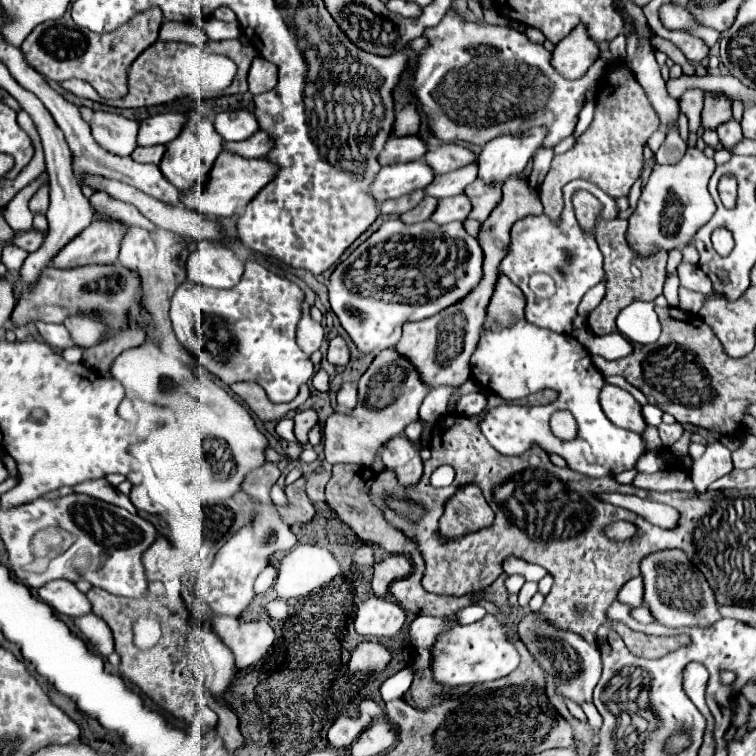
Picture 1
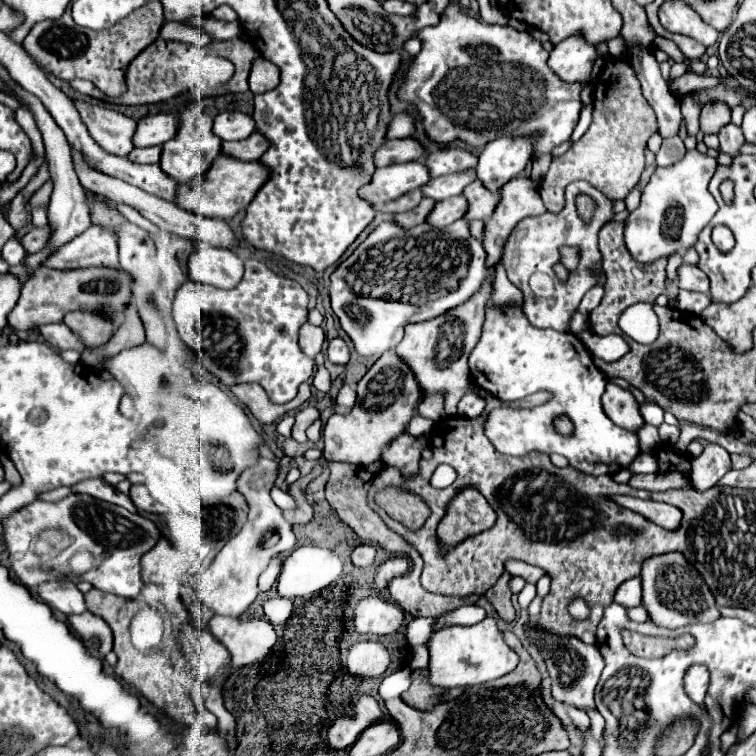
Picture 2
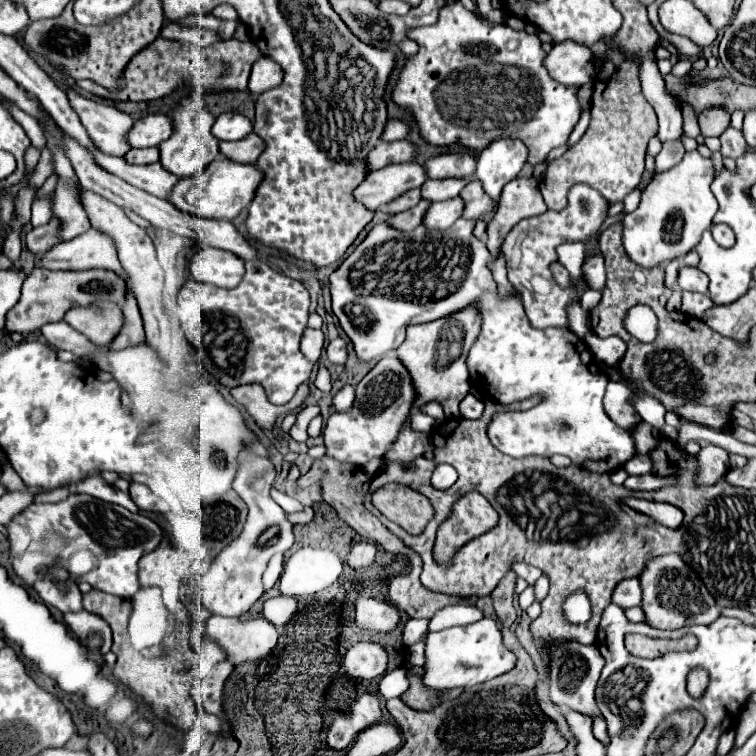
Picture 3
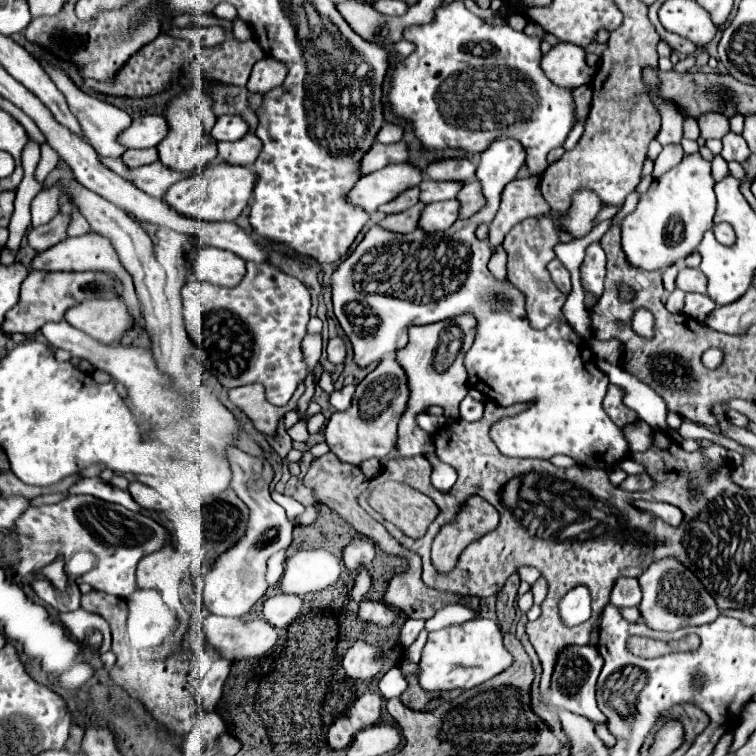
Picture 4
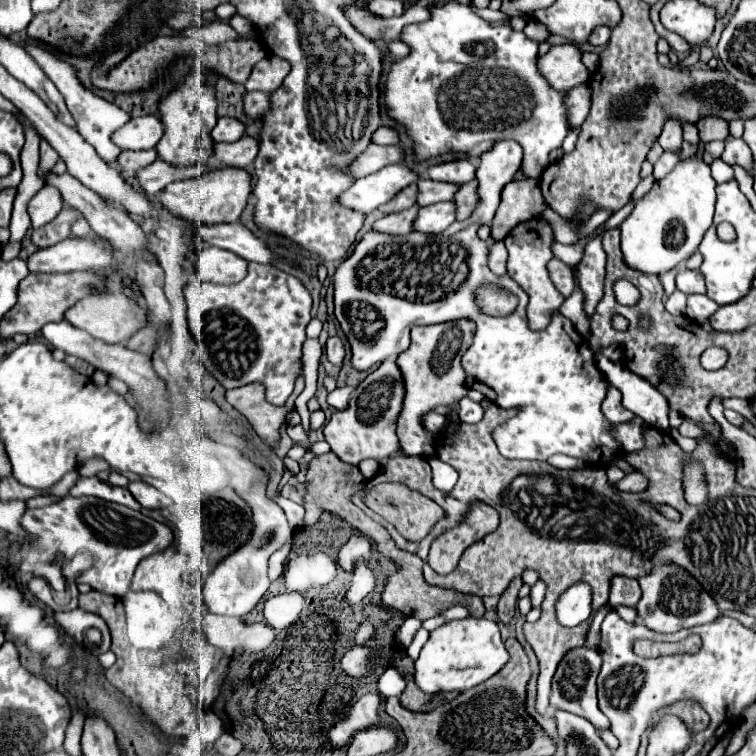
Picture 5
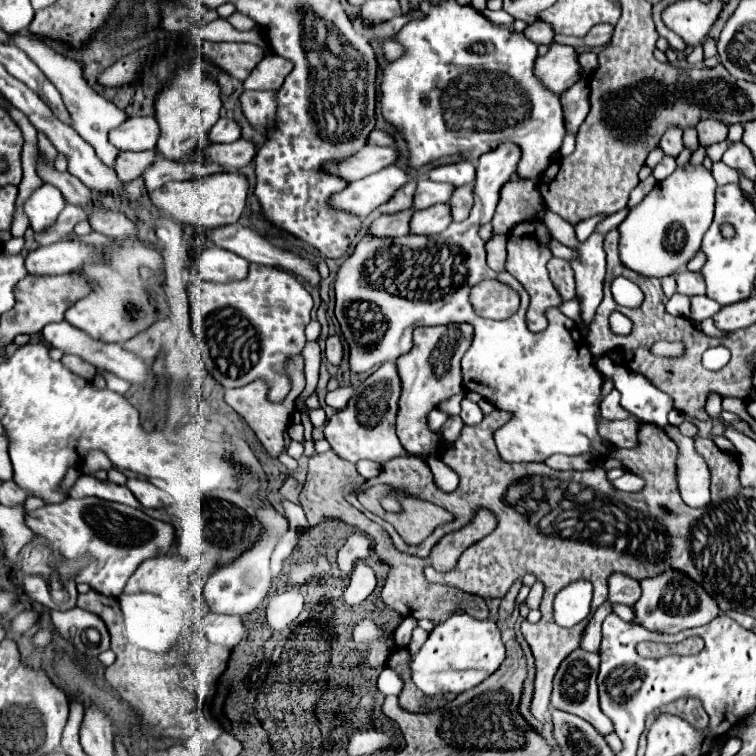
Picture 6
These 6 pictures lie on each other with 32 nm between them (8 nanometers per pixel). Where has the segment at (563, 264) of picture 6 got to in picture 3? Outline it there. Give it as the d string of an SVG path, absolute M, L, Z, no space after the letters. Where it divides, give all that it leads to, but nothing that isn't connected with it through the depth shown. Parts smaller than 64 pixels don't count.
M560 262L552 264L552 276L554 276L554 280L556 280L556 284L560 288L568 288L570 286L570 274L568 274L568 270Z

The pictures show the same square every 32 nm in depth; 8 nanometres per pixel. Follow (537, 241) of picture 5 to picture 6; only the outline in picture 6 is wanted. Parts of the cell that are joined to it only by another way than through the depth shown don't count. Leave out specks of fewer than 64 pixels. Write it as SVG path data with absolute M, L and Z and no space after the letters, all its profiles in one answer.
M532 220L532 222L522 222L518 224L510 234L508 234L508 260L506 260L506 270L518 278L522 282L522 286L528 290L530 294L530 308L526 312L526 326L530 328L530 332L542 332L548 326L548 320L544 316L544 312L552 306L560 306L560 294L556 292L556 288L552 286L552 280L548 276L546 264L552 258L552 252L546 248L550 240L548 228L540 222L540 220Z

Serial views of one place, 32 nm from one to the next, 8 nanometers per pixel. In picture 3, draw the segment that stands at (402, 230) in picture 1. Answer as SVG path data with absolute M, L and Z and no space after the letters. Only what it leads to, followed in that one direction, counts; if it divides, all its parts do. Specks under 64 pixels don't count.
M456 220L444 236L432 236L424 226L418 226L412 232L400 232L386 224L374 226L368 236L358 244L358 248L332 272L330 276L330 292L332 292L332 310L354 344L354 352L360 362L370 362L374 358L382 358L388 350L396 350L406 338L408 324L424 324L444 316L452 316L452 312L460 312L460 308L476 306L482 316L482 328L476 344L470 348L466 366L470 372L470 386L494 398L500 404L512 404L518 400L526 400L534 394L542 394L543 400L526 411L502 412L496 414L488 426L487 434L492 444L502 454L522 458L522 456L544 456L550 458L554 454L564 454L572 460L572 464L590 470L590 472L614 472L622 468L626 460L630 460L636 450L630 434L624 428L618 428L602 408L602 398L606 392L608 376L600 372L594 354L568 328L546 328L536 330L530 326L522 298L506 296L500 300L496 292L496 282L492 272L488 270L490 252L484 242L480 242L472 230L476 220Z

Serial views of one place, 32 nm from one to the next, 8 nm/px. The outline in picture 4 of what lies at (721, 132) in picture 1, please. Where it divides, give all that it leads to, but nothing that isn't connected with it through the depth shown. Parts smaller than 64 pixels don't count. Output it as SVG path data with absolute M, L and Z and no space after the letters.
M728 132L724 138L722 138L722 142L724 142L724 150L722 150L722 158L726 160L726 162L740 162L740 164L744 164L744 160L748 160L748 156L750 156L750 148L748 148L748 144L746 144L746 140L742 138L742 136L738 136L738 134L734 134L734 132Z

